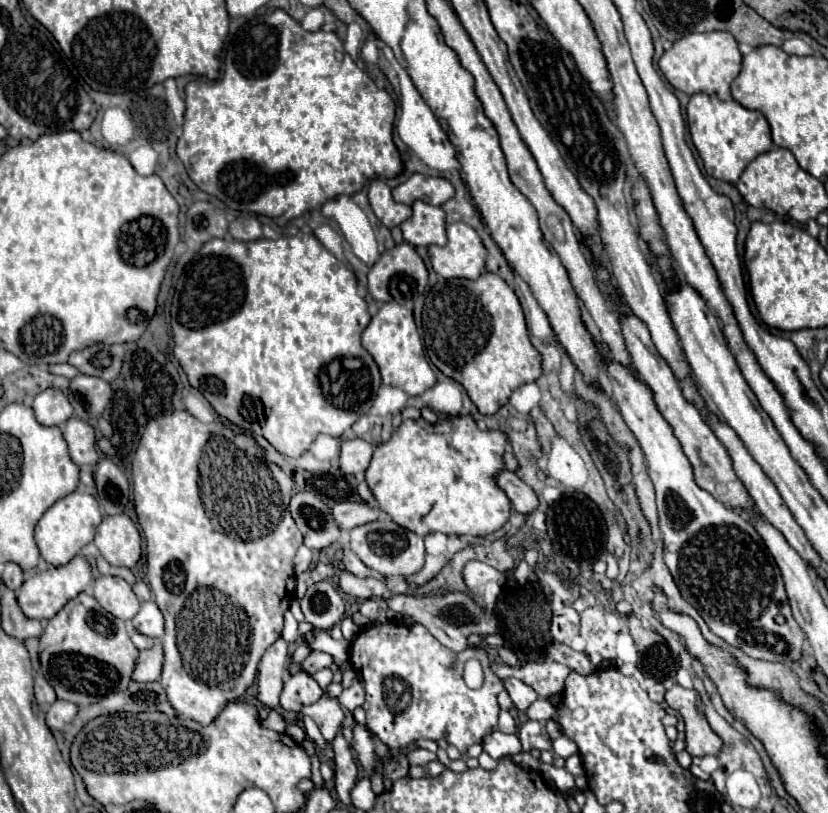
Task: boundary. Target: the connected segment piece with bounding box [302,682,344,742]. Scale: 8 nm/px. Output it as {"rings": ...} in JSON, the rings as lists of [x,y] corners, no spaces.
{"rings":[[[332,682],[324,690],[324,694],[320,696],[318,702],[314,702],[314,704],[310,704],[310,706],[306,706],[302,710],[304,716],[312,716],[312,720],[318,724],[320,732],[324,734],[324,738],[328,742],[334,740],[334,736],[340,730],[342,720],[344,720],[344,710],[342,710],[342,706],[338,702],[340,694],[342,694],[342,686]]]}

